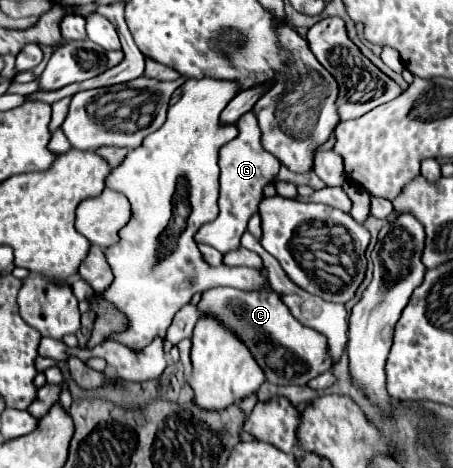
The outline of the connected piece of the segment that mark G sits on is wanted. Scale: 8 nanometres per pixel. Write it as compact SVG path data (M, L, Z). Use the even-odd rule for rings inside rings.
M253 112L243 114L235 122L239 136L233 138L229 144L225 144L219 152L219 168L221 168L221 194L219 194L219 216L203 224L199 232L195 234L197 244L207 244L219 250L221 254L227 254L231 250L239 248L239 240L243 232L247 230L249 218L257 212L259 202L263 200L263 188L265 184L273 182L279 172L279 160L275 160L263 146L261 146L261 130L255 120Z

